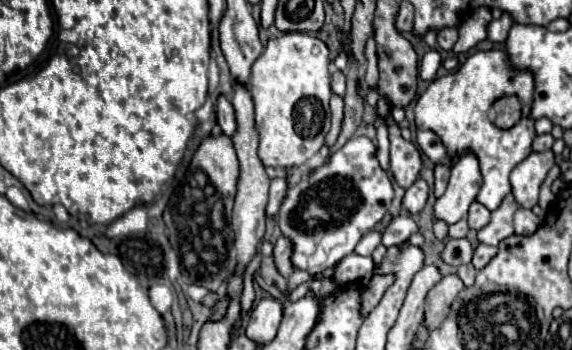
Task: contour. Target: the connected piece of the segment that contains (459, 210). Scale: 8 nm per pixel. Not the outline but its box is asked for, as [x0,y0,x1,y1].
[435,153,481,225]

